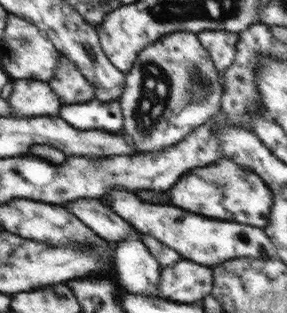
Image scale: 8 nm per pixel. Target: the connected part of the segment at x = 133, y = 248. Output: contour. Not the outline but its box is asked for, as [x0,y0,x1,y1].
[114,233,159,296]

